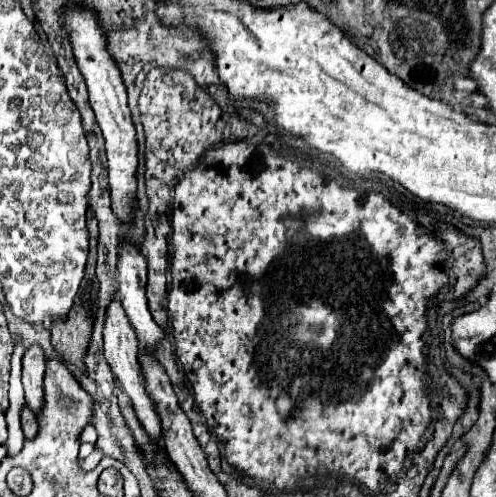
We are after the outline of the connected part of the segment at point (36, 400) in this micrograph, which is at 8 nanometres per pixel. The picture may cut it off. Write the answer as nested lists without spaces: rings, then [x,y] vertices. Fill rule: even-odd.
[[[30,346],[22,358],[22,384],[26,394],[26,406],[32,412],[40,412],[44,406],[44,372],[46,358],[40,346]]]

